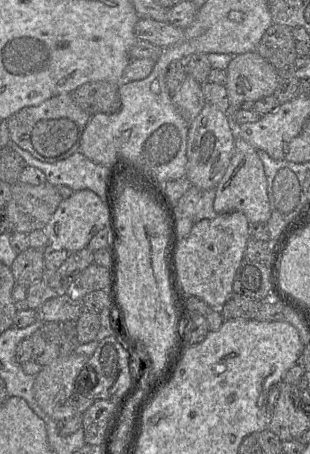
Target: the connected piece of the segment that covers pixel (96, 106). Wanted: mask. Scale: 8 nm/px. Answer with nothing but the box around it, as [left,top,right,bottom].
[71,81,121,115]

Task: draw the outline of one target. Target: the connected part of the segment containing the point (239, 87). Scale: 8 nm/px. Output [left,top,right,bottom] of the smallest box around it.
[227,51,280,115]

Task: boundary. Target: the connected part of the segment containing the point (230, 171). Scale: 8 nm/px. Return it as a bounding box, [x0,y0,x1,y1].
[213,135,271,223]

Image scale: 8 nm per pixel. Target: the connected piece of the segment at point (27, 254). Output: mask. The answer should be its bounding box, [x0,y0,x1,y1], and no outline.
[11,247,45,288]

